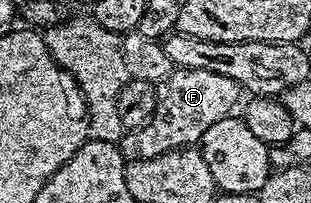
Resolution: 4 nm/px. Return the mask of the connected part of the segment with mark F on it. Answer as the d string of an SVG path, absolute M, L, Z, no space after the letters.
M172 68L169 79L156 85L157 107L155 114L140 129L128 129L117 143L124 162L142 157L165 155L165 151L195 147L202 142L205 131L221 119L232 116L240 104L239 84L229 75L217 75L217 71Z

